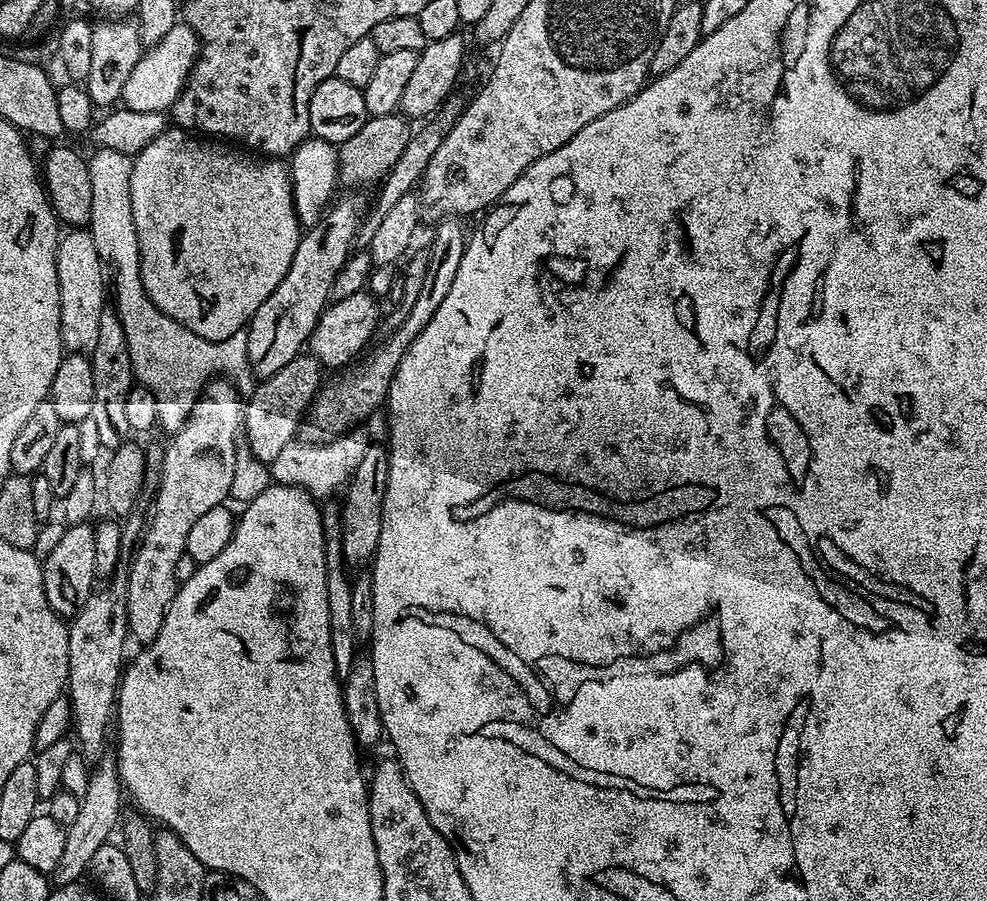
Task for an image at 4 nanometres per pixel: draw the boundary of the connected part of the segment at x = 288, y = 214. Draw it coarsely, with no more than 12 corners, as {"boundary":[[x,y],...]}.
{"boundary":[[175,126],[132,157],[140,277],[198,338],[247,329],[338,188]]}

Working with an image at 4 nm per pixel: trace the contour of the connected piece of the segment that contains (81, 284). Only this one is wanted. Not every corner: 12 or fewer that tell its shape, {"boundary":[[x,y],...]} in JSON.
{"boundary":[[91,232],[57,241],[60,341],[98,342],[106,270]]}

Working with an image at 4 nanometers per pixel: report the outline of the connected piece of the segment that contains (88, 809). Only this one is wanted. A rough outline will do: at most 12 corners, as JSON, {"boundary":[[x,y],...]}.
{"boundary":[[105,754],[88,774],[78,818],[51,872],[74,884],[122,820],[120,771]]}

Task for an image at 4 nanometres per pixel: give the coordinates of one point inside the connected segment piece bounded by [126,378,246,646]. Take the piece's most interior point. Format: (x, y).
(199, 464)

